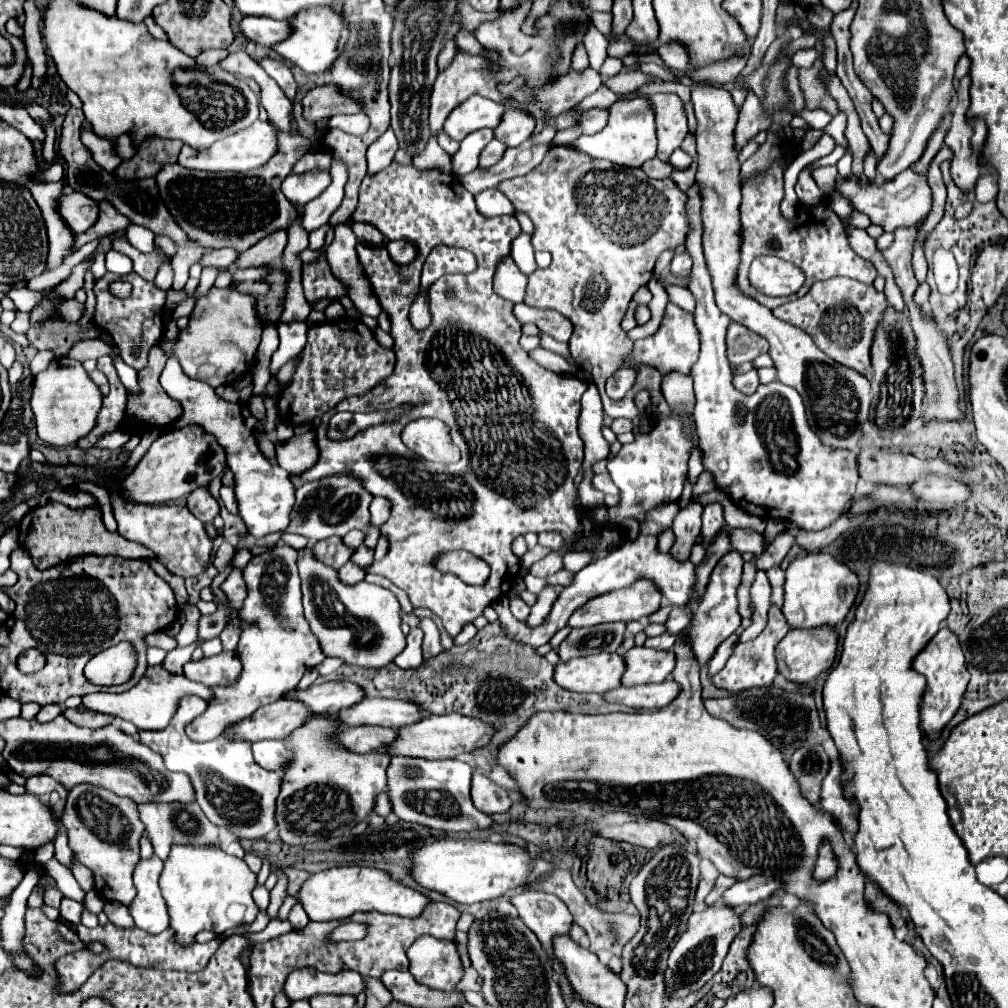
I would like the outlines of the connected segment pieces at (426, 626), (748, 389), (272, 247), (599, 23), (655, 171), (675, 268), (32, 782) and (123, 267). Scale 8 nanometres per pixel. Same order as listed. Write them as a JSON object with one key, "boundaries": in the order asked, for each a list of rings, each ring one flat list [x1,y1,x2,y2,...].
{"boundaries":[[[431,618,421,620,421,630,425,634,423,636,423,660,429,660,429,658,437,656,439,652,443,652,441,644,439,644,439,630]],[[749,370,747,374,739,374,739,376,733,376,733,384,739,392,743,394,753,394,759,386,759,376,757,376,757,370]],[[277,230,259,240,253,248,247,252,241,252,235,266,237,268,249,268,249,266,259,266,259,264,269,264,277,262,283,256,283,248,287,244,287,230]],[[593,12,590,14,590,20,593,25,605,36,611,35,612,29,612,15,608,12]],[[653,158,653,160,645,162,641,168,643,168,643,172,645,172,649,178,657,178,657,180,669,178,671,172,673,172,673,166,671,166,669,162,661,162,659,158]],[[685,250,683,254,675,256,673,266,671,266,671,272,673,272,673,274,679,274,679,276,687,276,689,270,691,270,691,256,689,256,689,252]],[[33,776,33,778,27,778,25,788,27,788,27,792,31,792,35,796,45,796,45,794,51,794,51,792,56,791,60,795,59,806,61,808,65,806,68,796,67,790,59,782,55,782,53,778,49,778,49,776]],[[109,250,107,254,105,254,105,268,109,270,109,272,115,272,115,274,119,274,119,276,125,276,125,274,129,274,133,268,131,268,131,260,129,258,125,258,121,252,117,252,117,250]]]}

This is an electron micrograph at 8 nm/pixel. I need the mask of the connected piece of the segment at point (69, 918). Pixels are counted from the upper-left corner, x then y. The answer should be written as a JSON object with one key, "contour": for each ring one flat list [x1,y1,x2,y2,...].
{"contour":[[63,898,61,900,61,918,65,920,65,922,71,922,71,924,79,924,79,920,81,920,81,904,79,902,75,902,75,900,69,900,69,898]]}

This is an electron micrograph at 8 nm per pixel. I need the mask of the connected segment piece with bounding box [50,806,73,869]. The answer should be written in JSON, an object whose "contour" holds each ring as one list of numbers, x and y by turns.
{"contour":[[52,806,50,807,53,809,55,822,58,827,58,835,54,844,55,846,54,857,57,858,59,862,65,864,65,866,71,869,73,851,69,848,68,845,67,830,62,823,61,812,57,811]]}

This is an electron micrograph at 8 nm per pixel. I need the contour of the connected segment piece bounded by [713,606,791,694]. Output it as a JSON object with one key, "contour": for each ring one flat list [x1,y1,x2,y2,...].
{"contour":[[769,608,769,622,765,626,765,630,759,634,759,638,747,642,747,644,737,644,733,654,729,656,725,668,713,676,713,684,721,690,727,690,727,692,743,692,743,690,749,690,749,688,765,688,765,686,771,686,775,676,779,674,779,668,777,668,777,662,775,662,775,646,781,642,781,638,791,630,789,622,785,620,783,612,779,608]]}

